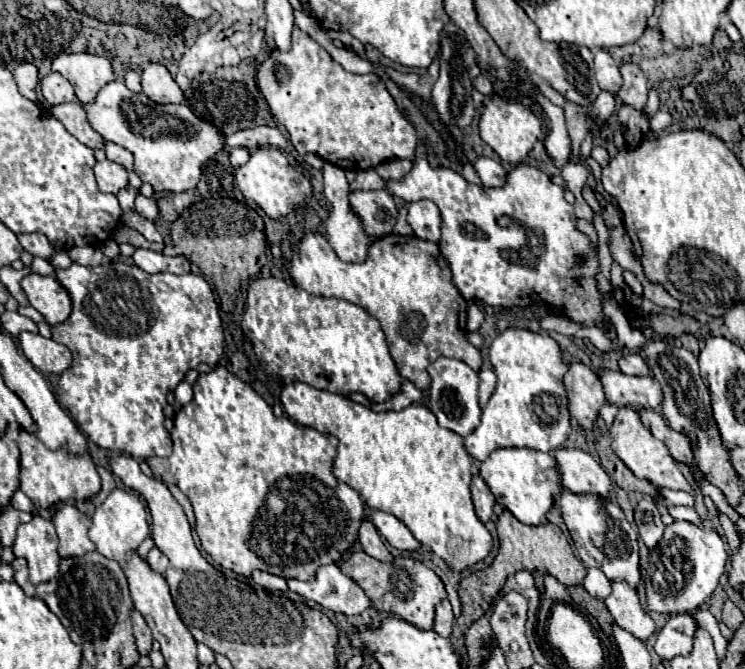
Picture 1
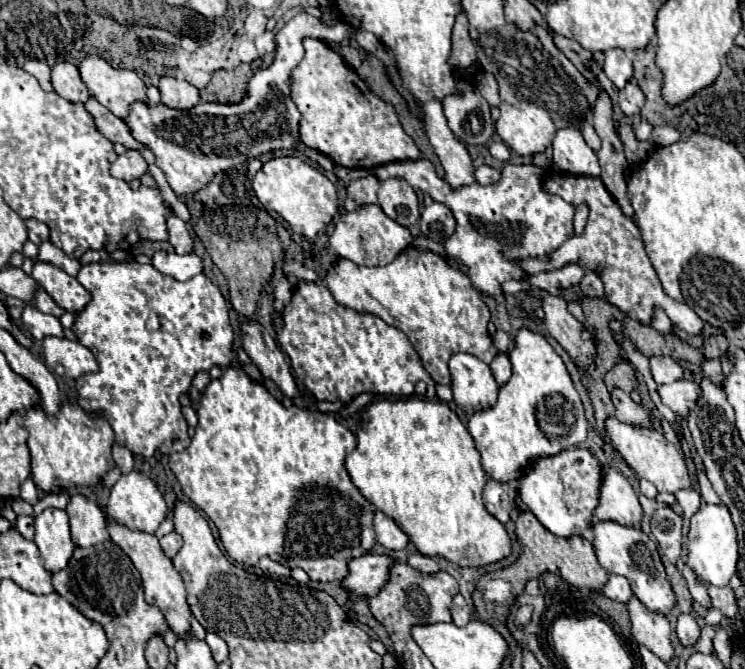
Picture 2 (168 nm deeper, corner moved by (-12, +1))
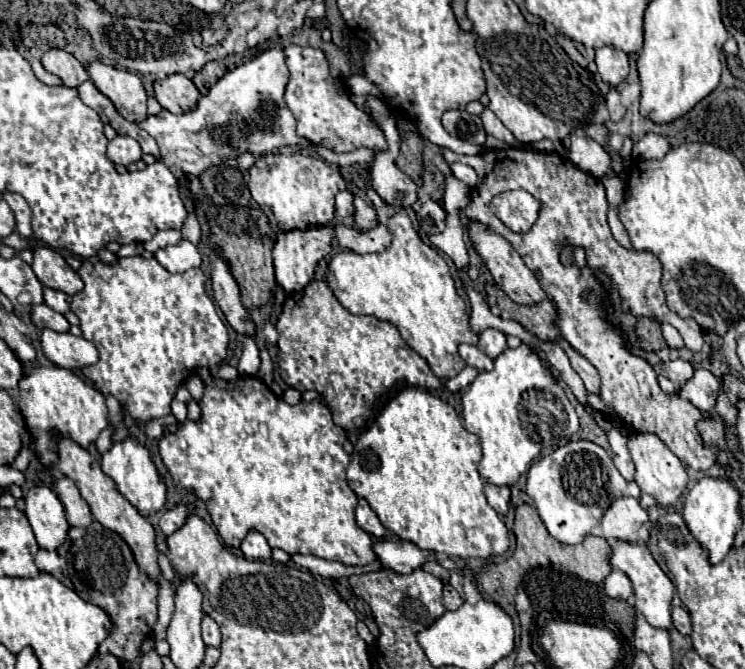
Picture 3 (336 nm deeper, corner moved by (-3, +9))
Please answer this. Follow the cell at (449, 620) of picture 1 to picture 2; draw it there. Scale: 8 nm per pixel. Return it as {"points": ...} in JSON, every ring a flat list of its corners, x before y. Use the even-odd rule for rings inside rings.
{"points":[[456,594,456,596,454,596,454,602,452,602,450,612,452,612,452,622,454,622,456,626,466,626,466,624,468,624,468,620,472,618,470,608,468,608,466,600,464,600,460,594]]}

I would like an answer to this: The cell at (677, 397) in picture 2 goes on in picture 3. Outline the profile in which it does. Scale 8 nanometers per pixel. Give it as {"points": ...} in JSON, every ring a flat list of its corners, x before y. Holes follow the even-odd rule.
{"points":[[695,368,695,374,679,388,679,394,687,398,699,410,715,410,715,398,719,392,719,380,705,368]]}

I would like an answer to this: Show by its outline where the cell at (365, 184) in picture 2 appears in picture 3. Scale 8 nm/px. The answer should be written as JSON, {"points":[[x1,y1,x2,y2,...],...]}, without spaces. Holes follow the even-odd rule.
{"points":[[343,190,335,196,335,210,339,216,351,216,353,214,353,194,349,190]]}

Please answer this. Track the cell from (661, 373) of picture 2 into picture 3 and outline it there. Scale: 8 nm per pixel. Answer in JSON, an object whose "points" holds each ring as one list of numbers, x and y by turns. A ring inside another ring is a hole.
{"points":[[669,360,669,362,659,362,657,364,657,372,665,378,669,378,675,386,681,386,685,380,691,378,693,374,693,366,685,360]]}

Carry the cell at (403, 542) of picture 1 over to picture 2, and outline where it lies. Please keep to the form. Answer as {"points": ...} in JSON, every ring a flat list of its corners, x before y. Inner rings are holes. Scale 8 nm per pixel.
{"points":[[374,512,374,530,376,540,388,550,404,550,408,544,408,536,384,512]]}

